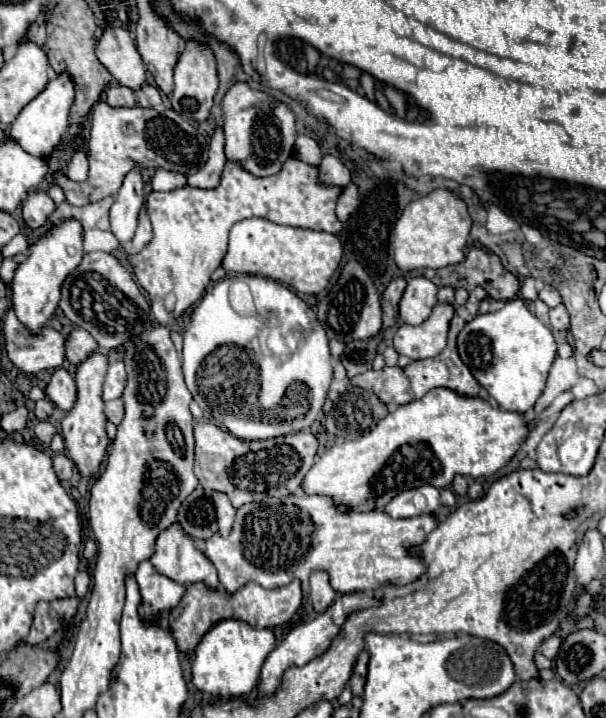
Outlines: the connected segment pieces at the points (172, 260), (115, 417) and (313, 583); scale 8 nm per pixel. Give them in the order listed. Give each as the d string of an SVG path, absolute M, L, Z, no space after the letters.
M294 157L282 165L276 175L256 177L242 169L238 161L226 161L220 185L214 189L200 189L184 185L172 191L150 191L146 197L148 215L152 217L152 241L134 255L132 267L138 283L150 295L150 305L156 321L168 325L180 317L192 303L196 303L210 275L220 267L228 231L236 221L246 217L266 217L272 223L294 225L340 235L342 221L336 217L336 201L342 187L326 185L320 181L320 169Z
M112 399L112 401L106 403L106 417L114 425L118 425L122 421L122 417L124 417L124 403L122 403L122 399Z
M314 571L310 575L310 603L316 613L322 613L336 597L336 591L330 587L330 575L326 571Z

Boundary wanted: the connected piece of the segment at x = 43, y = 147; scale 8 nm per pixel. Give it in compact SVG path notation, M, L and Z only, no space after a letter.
M68 71L56 73L56 77L48 81L44 91L38 97L34 97L16 117L16 121L10 125L10 139L34 157L48 157L58 147L62 135L68 129L68 113L70 113L72 101L74 101L72 75Z

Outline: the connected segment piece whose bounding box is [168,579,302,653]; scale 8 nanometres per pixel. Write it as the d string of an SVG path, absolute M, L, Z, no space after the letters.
M294 579L292 583L288 583L284 587L276 587L276 589L264 589L262 585L250 581L234 593L228 593L222 587L210 589L206 583L192 583L186 587L186 593L184 593L182 601L178 603L178 607L172 609L168 623L170 623L170 629L178 643L178 649L192 653L194 645L198 645L198 637L202 637L202 633L206 633L206 629L210 629L210 625L214 625L214 621L222 621L226 617L238 617L258 629L278 627L278 625L288 623L300 607L302 607L300 579Z

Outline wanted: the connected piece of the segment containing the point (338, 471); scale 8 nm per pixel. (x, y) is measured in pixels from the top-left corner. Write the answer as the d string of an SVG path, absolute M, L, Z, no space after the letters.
M438 387L426 393L422 399L398 407L394 413L384 417L370 433L354 441L336 443L334 447L330 447L304 477L302 487L308 495L328 495L334 501L350 505L352 509L358 511L384 509L386 501L396 497L400 491L418 485L428 483L442 489L452 483L456 473L474 479L496 473L498 469L510 463L510 459L516 455L520 445L530 437L530 431L532 425L524 419L522 413L500 409L482 397L466 397L452 389Z

